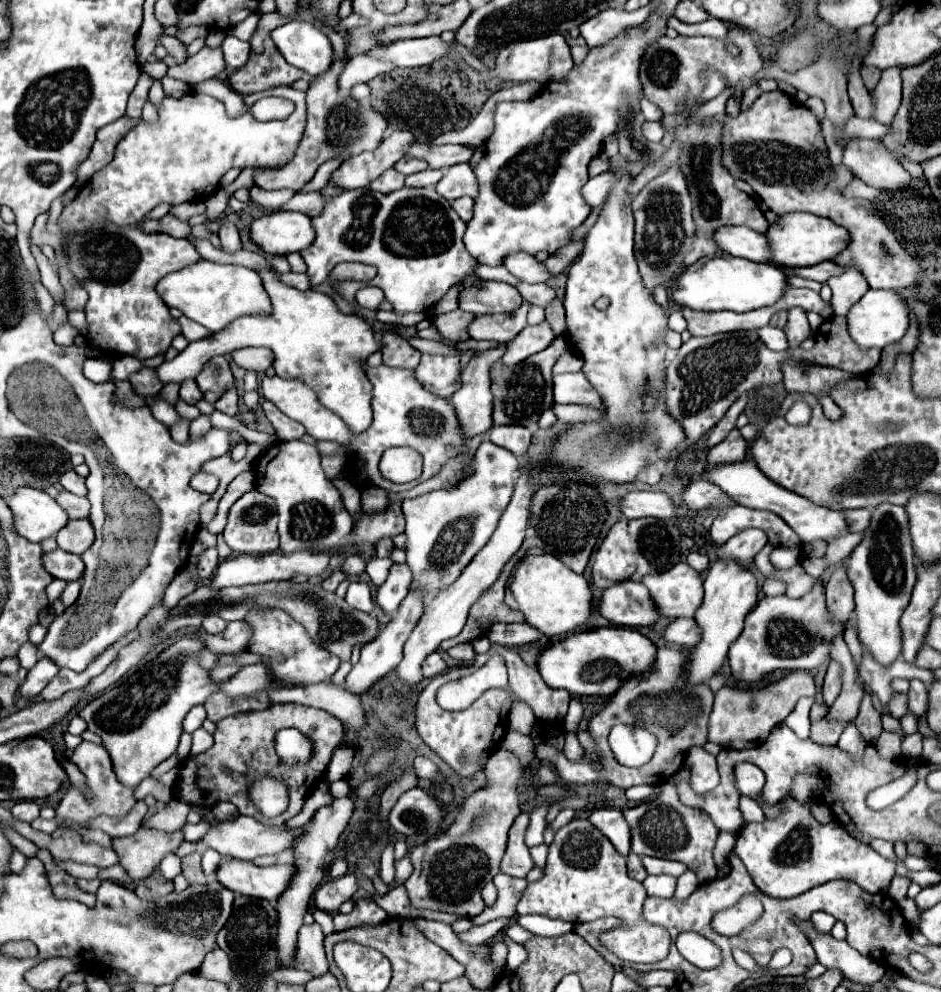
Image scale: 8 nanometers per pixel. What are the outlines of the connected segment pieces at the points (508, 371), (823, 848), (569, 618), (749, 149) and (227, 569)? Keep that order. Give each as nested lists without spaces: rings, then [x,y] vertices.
[[[563,336],[555,338],[545,350],[539,354],[529,356],[521,364],[515,364],[513,368],[503,366],[497,362],[491,368],[491,392],[493,392],[493,422],[495,424],[521,424],[521,426],[533,426],[539,422],[539,416],[543,410],[551,408],[553,404],[553,382],[551,382],[551,370],[557,362],[557,358],[567,352],[569,346]]]
[[[797,774],[791,792],[779,802],[781,812],[763,822],[745,822],[733,852],[743,860],[755,886],[773,898],[793,898],[829,880],[851,880],[871,894],[885,894],[895,876],[895,862],[879,856],[871,846],[851,840],[839,822],[819,824],[811,816],[815,776]]]
[[[551,554],[525,556],[513,572],[509,590],[511,596],[505,596],[505,604],[513,610],[519,610],[527,624],[549,638],[579,630],[591,614],[591,590],[587,580],[581,574],[569,570]]]
[[[775,90],[761,94],[747,112],[741,112],[735,118],[725,116],[723,164],[733,178],[745,180],[775,214],[809,212],[847,228],[849,244],[833,262],[859,266],[869,288],[899,292],[913,310],[917,300],[917,276],[921,272],[919,260],[903,250],[893,230],[879,214],[869,210],[867,202],[841,194],[853,176],[843,164],[831,164],[819,120],[805,104]]]
[[[271,552],[267,556],[251,556],[251,554],[237,554],[231,558],[225,558],[219,562],[215,574],[209,580],[211,588],[229,588],[229,586],[247,586],[247,584],[263,584],[263,580],[291,580],[299,574],[305,576],[319,576],[329,564],[331,554],[315,554],[315,552],[293,552],[293,554],[283,554],[283,552]]]

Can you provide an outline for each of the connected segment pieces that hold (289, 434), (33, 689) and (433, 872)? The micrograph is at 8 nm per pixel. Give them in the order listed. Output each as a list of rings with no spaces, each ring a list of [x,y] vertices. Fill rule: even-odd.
[[[265,400],[265,402],[263,402],[263,410],[265,410],[267,420],[273,424],[275,434],[277,434],[281,440],[297,440],[297,438],[301,438],[301,436],[305,434],[305,428],[303,428],[299,422],[287,418],[275,404],[271,404],[271,402]]]
[[[41,658],[29,672],[27,672],[27,678],[25,682],[19,686],[17,690],[17,696],[15,696],[15,702],[21,702],[21,700],[29,700],[29,698],[35,698],[37,694],[41,694],[41,690],[51,682],[51,678],[59,672],[59,668],[55,664],[51,664],[49,658]]]
[[[493,752],[485,762],[485,774],[489,780],[487,786],[465,800],[451,828],[409,852],[413,874],[405,882],[405,888],[411,906],[463,916],[477,916],[483,912],[485,904],[481,890],[499,872],[507,832],[513,820],[521,814],[517,783],[523,774],[523,766],[513,752]]]

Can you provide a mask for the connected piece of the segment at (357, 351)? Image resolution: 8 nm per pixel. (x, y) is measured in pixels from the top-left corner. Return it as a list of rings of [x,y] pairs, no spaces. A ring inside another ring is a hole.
[[[267,266],[259,270],[263,286],[271,298],[271,314],[265,318],[259,316],[243,316],[233,320],[223,332],[211,334],[207,338],[189,342],[189,346],[179,352],[179,356],[171,362],[163,362],[157,368],[159,380],[167,382],[183,382],[187,378],[195,378],[203,364],[219,354],[229,354],[237,348],[245,346],[263,346],[269,348],[275,356],[275,372],[281,378],[301,378],[309,386],[313,386],[319,394],[323,406],[333,410],[343,422],[351,428],[351,432],[363,432],[371,426],[371,400],[373,386],[367,380],[361,362],[369,354],[379,350],[379,344],[373,338],[373,330],[369,322],[357,314],[341,314],[333,300],[315,290],[297,290],[283,284],[277,278],[277,272]]]

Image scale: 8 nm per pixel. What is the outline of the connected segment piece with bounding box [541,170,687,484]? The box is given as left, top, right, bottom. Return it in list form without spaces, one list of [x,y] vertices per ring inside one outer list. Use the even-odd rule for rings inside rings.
[[[617,170],[621,174],[619,184],[613,188],[611,196],[607,198],[599,220],[589,230],[585,238],[585,246],[579,258],[569,266],[569,278],[565,288],[563,306],[567,312],[567,340],[575,348],[575,352],[583,358],[583,374],[591,382],[591,386],[603,396],[603,416],[595,422],[579,422],[571,424],[567,430],[563,430],[559,436],[555,436],[545,452],[545,464],[541,466],[543,474],[565,474],[565,472],[583,472],[583,476],[591,476],[599,482],[613,482],[613,484],[627,484],[635,482],[637,474],[645,470],[647,466],[659,462],[659,460],[675,460],[671,456],[673,450],[679,446],[685,446],[685,430],[683,426],[671,418],[665,404],[665,370],[667,370],[667,314],[665,308],[659,306],[651,292],[643,288],[641,276],[637,272],[635,254],[633,254],[633,214],[629,208],[629,198],[625,194],[625,186],[631,182],[631,178]],[[599,296],[611,298],[611,304],[607,310],[597,310],[593,302]]]

